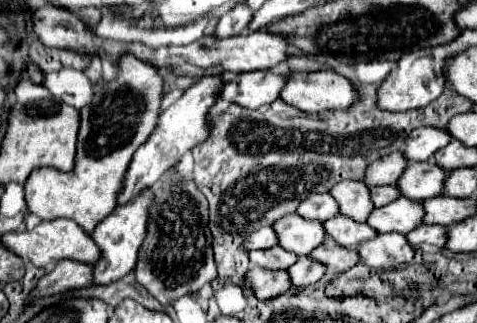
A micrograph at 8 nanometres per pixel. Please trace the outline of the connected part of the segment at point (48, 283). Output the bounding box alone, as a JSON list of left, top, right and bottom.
[34,259,94,297]

